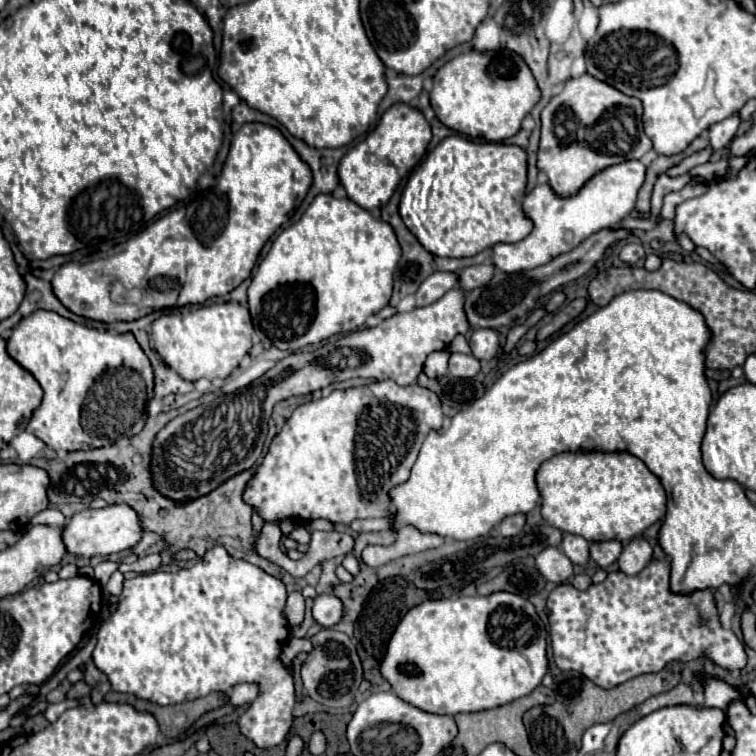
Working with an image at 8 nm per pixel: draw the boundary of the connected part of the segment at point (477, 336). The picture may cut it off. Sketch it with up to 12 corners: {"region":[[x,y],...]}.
{"region":[[472,331],[472,355],[480,361],[496,357],[498,331]]}

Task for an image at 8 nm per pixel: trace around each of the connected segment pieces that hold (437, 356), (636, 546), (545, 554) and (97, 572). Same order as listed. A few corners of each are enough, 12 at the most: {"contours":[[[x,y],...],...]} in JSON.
{"contours":[[[448,351],[430,353],[424,373],[440,379],[448,371]],[[632,539],[618,557],[622,573],[634,577],[652,559],[646,539]],[[560,547],[536,557],[540,573],[562,585],[570,581],[572,561]],[[102,561],[94,567],[94,579],[104,587],[118,563]]]}

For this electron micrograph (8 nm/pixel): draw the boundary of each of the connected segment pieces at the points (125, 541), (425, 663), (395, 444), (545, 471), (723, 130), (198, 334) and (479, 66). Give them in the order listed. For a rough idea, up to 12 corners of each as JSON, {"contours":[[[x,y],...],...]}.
{"contours":[[[128,505],[76,513],[64,525],[68,553],[112,555],[142,539]],[[514,593],[410,609],[382,677],[434,715],[532,693],[548,627]],[[436,393],[294,409],[242,499],[268,523],[396,513]],[[560,453],[536,473],[542,519],[628,543],[666,511],[630,453]],[[740,117],[710,127],[710,145],[722,151],[734,137]],[[246,307],[162,315],[152,341],[186,381],[224,379],[252,347]],[[510,51],[458,55],[430,103],[452,131],[504,141],[540,99]]]}

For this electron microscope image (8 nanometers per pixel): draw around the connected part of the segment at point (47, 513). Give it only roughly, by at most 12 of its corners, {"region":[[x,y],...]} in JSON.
{"region":[[44,509],[34,515],[32,525],[62,525],[66,523],[58,509]]}

